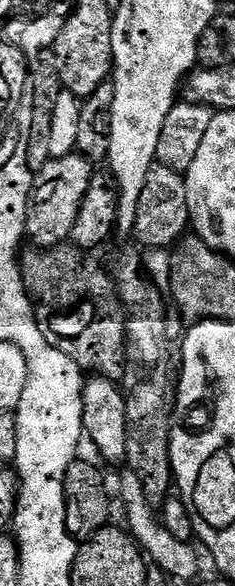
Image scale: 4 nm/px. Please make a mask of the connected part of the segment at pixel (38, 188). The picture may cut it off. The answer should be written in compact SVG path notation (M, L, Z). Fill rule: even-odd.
M76 152L62 158L50 158L42 170L36 171L25 217L25 238L33 241L30 243L36 249L49 250L69 242L69 233L75 228L83 196L87 196L87 184L91 184L94 173L94 163Z

